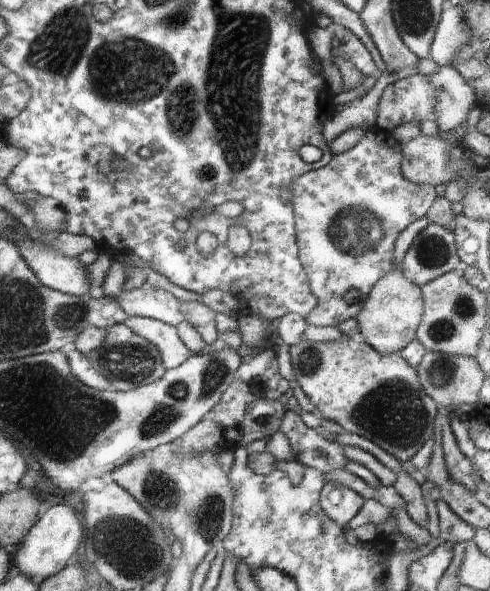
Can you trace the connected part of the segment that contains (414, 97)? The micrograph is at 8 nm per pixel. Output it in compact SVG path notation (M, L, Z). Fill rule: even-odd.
M414 74L399 78L381 93L375 124L393 131L402 124L421 124L433 117L437 97L428 76Z

